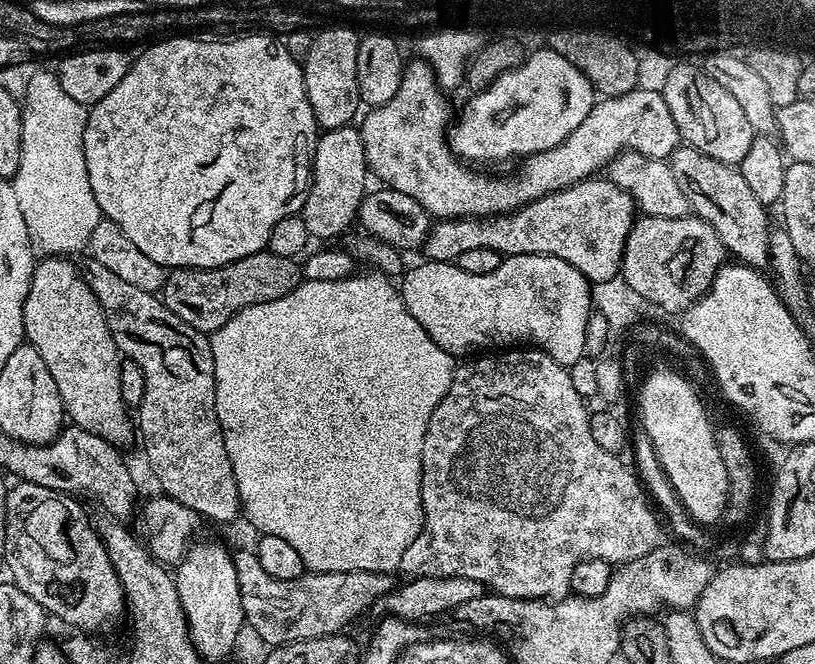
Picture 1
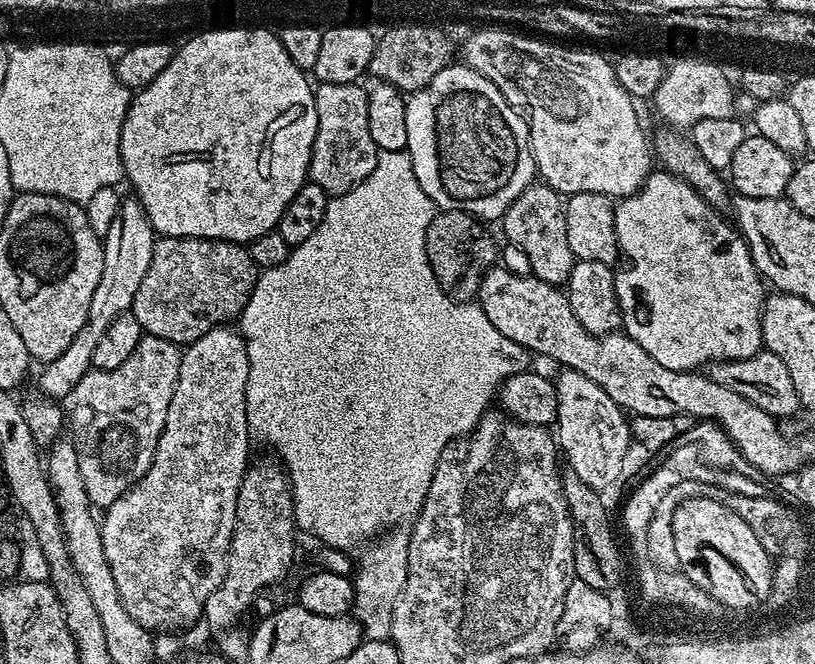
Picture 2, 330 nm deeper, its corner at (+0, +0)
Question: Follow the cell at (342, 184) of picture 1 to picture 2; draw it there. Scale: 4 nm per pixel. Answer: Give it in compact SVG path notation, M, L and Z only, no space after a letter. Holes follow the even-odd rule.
M317 83L316 109L318 110L318 130L312 147L312 157L308 174L311 183L322 186L329 197L341 196L366 178L380 157L374 138L370 138L370 102L368 88L363 83L322 84Z

